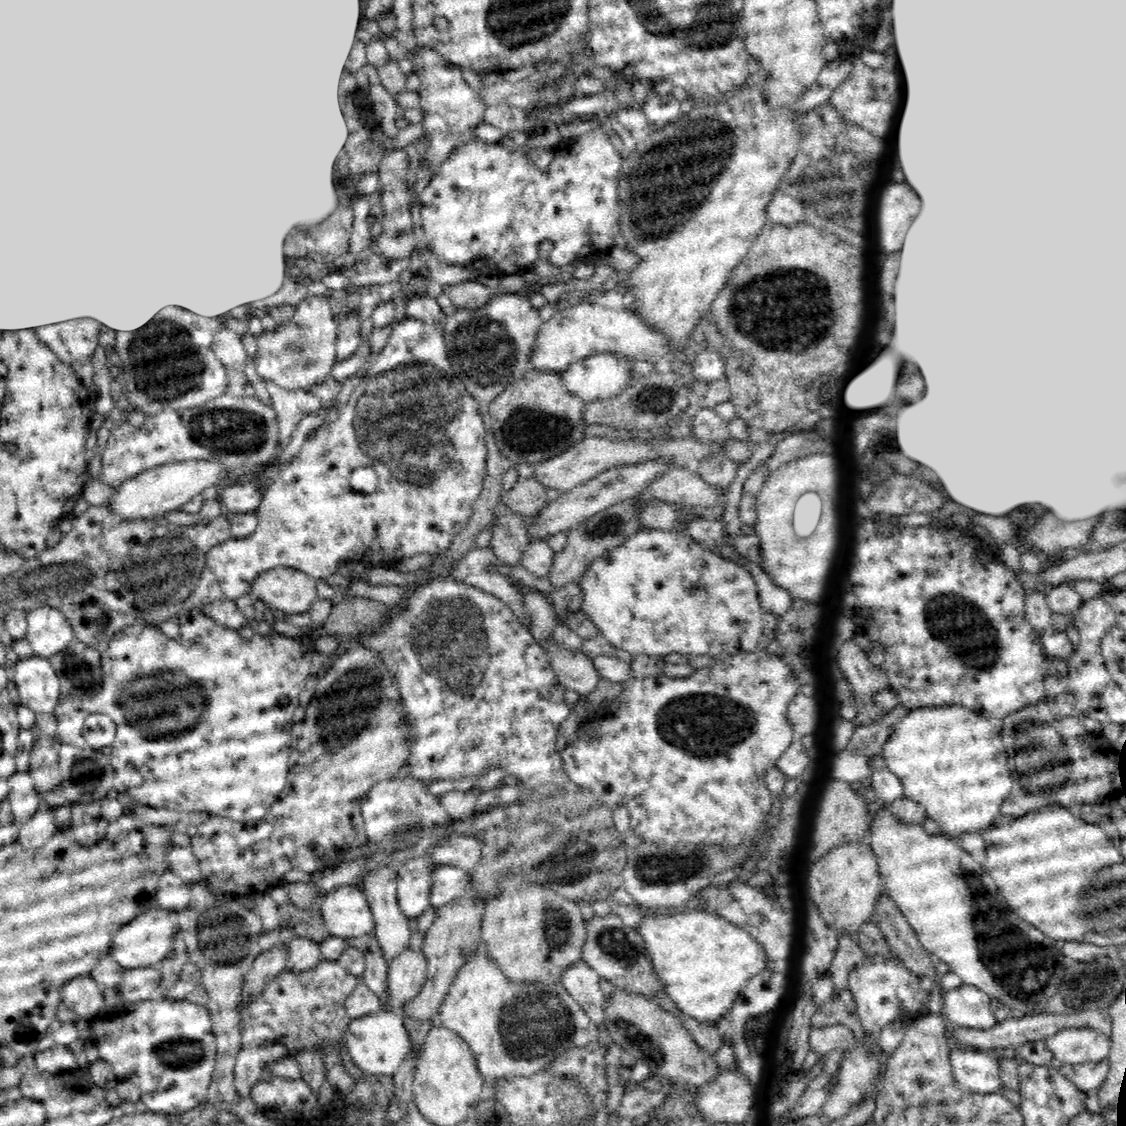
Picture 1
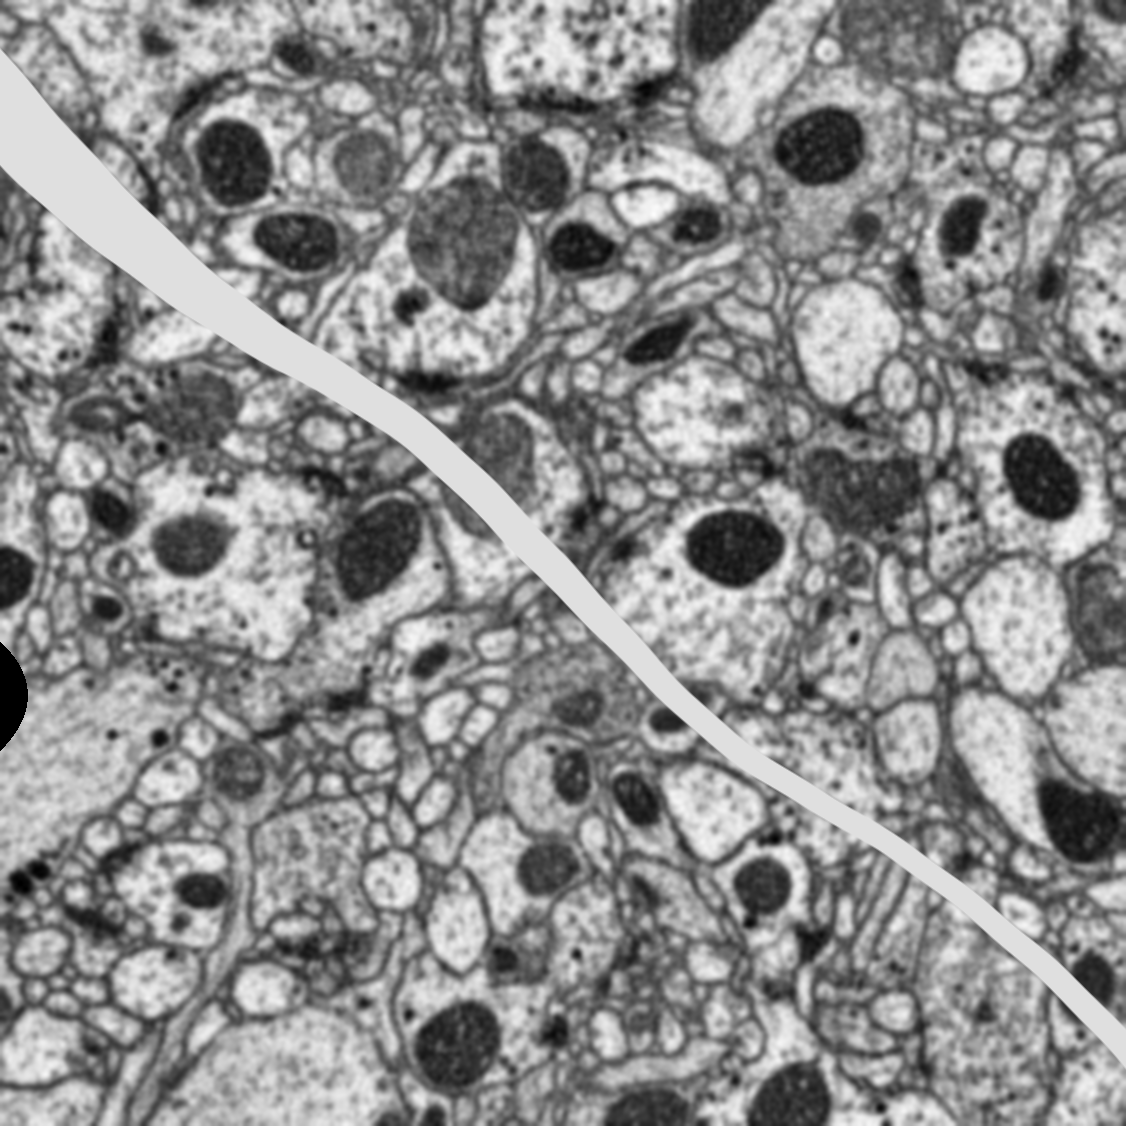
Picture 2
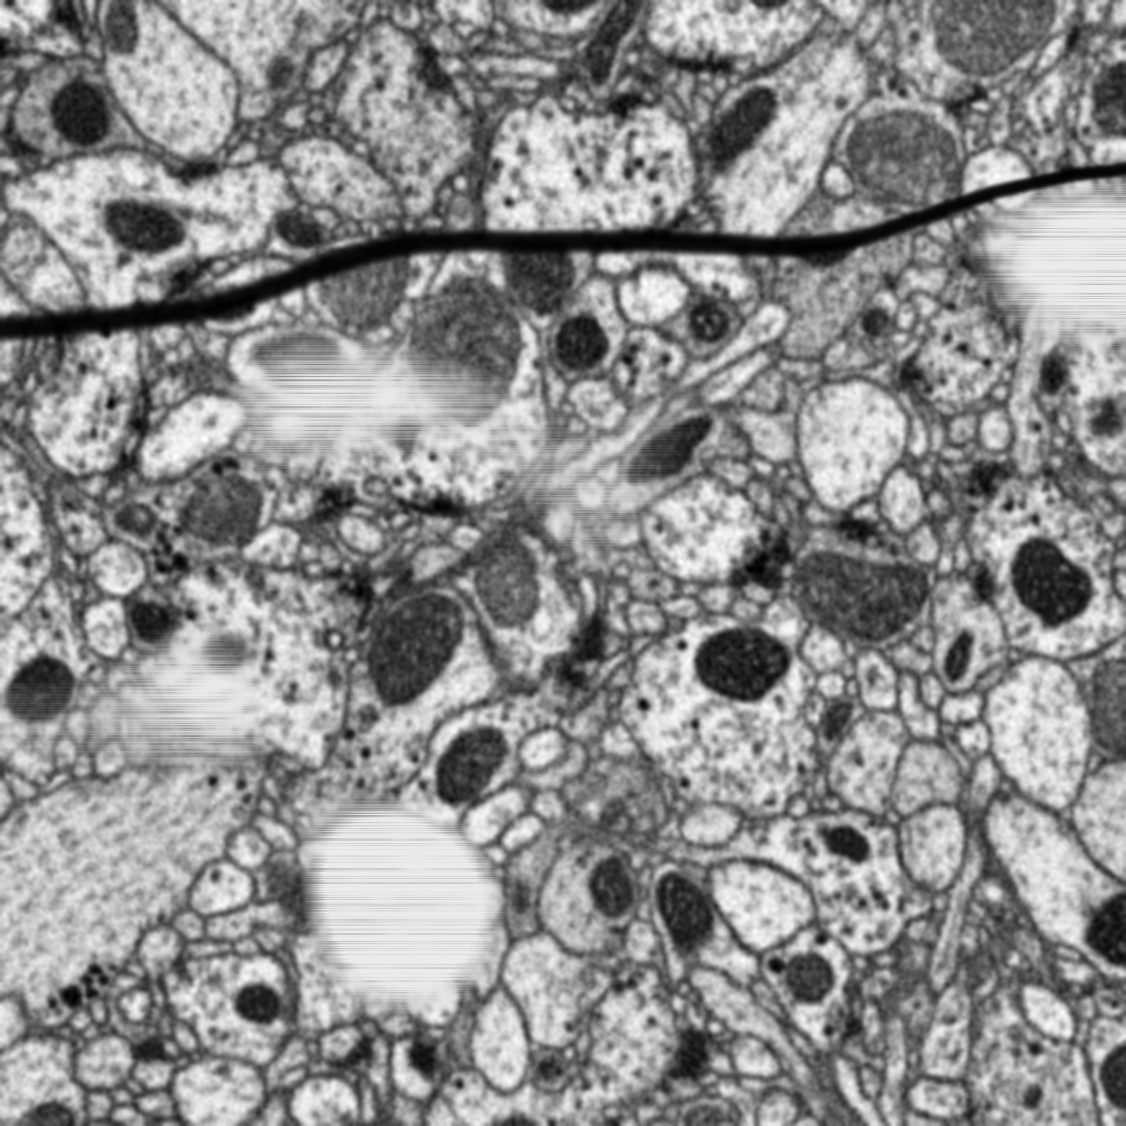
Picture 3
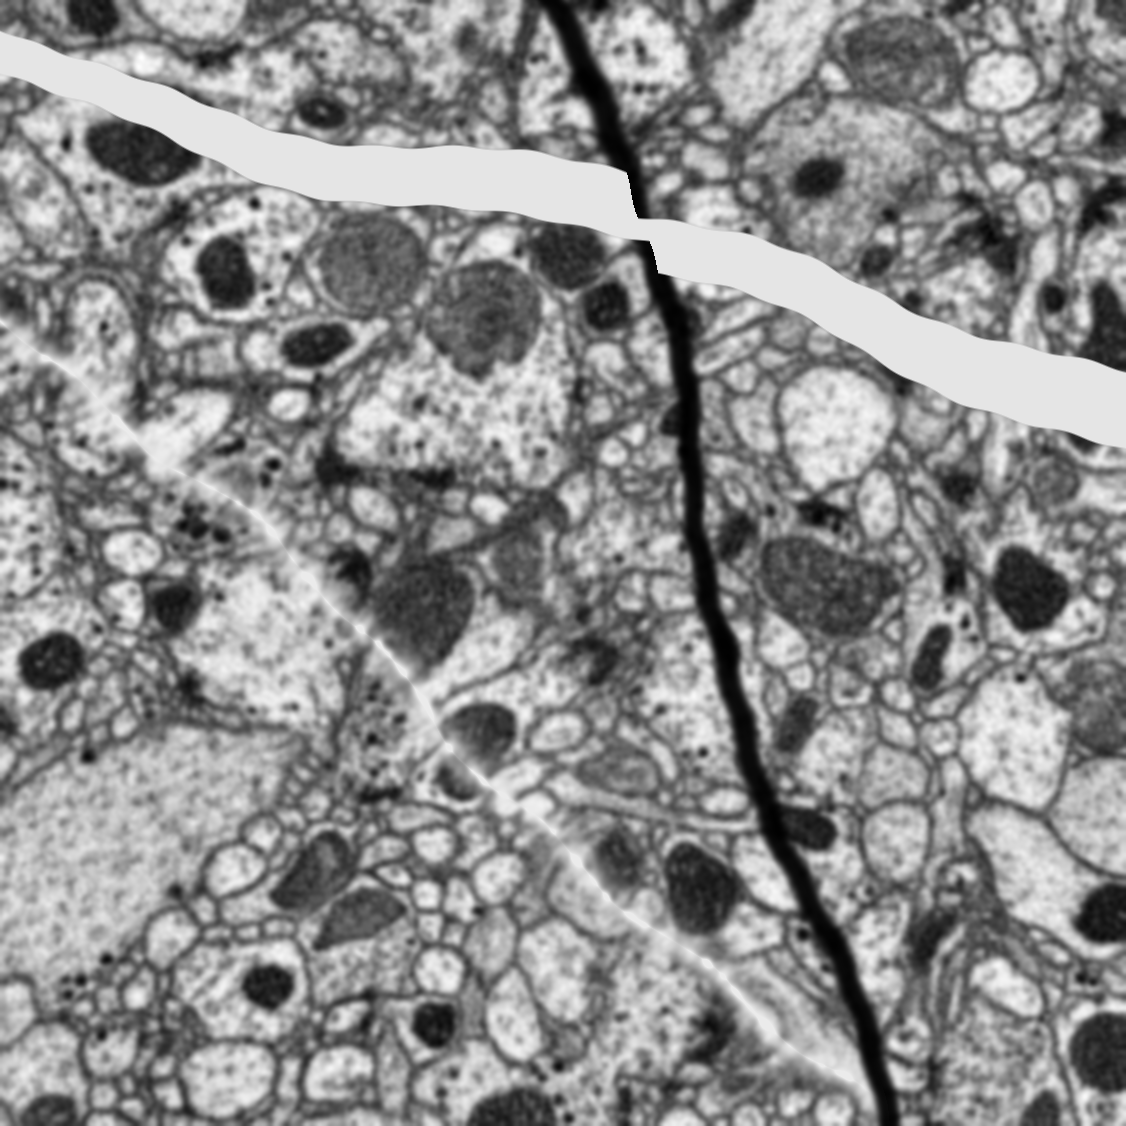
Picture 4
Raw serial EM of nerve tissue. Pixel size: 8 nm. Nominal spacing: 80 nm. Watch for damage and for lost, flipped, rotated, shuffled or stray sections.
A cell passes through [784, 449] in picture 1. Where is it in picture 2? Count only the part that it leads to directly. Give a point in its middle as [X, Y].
[838, 264]

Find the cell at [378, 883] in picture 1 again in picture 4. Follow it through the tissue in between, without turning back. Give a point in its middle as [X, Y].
[461, 906]

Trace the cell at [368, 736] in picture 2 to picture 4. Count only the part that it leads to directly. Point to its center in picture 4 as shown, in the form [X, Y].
[435, 846]

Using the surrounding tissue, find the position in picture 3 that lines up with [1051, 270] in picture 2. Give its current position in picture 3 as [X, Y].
[1054, 368]

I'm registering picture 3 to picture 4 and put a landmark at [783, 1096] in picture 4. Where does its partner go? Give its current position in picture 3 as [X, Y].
[759, 1125]

